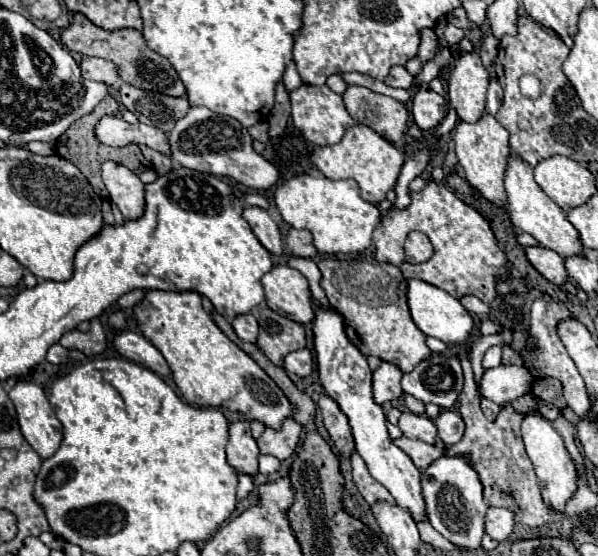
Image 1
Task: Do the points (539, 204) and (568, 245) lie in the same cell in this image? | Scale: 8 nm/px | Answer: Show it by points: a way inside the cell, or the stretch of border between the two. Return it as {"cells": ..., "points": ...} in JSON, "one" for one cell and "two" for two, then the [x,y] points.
{"cells":"one","points":[[543,223]]}

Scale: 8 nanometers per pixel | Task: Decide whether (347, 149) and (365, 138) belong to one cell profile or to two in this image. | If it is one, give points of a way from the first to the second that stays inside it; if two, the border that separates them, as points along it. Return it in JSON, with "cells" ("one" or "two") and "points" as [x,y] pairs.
{"cells":"one","points":[[356,143]]}

